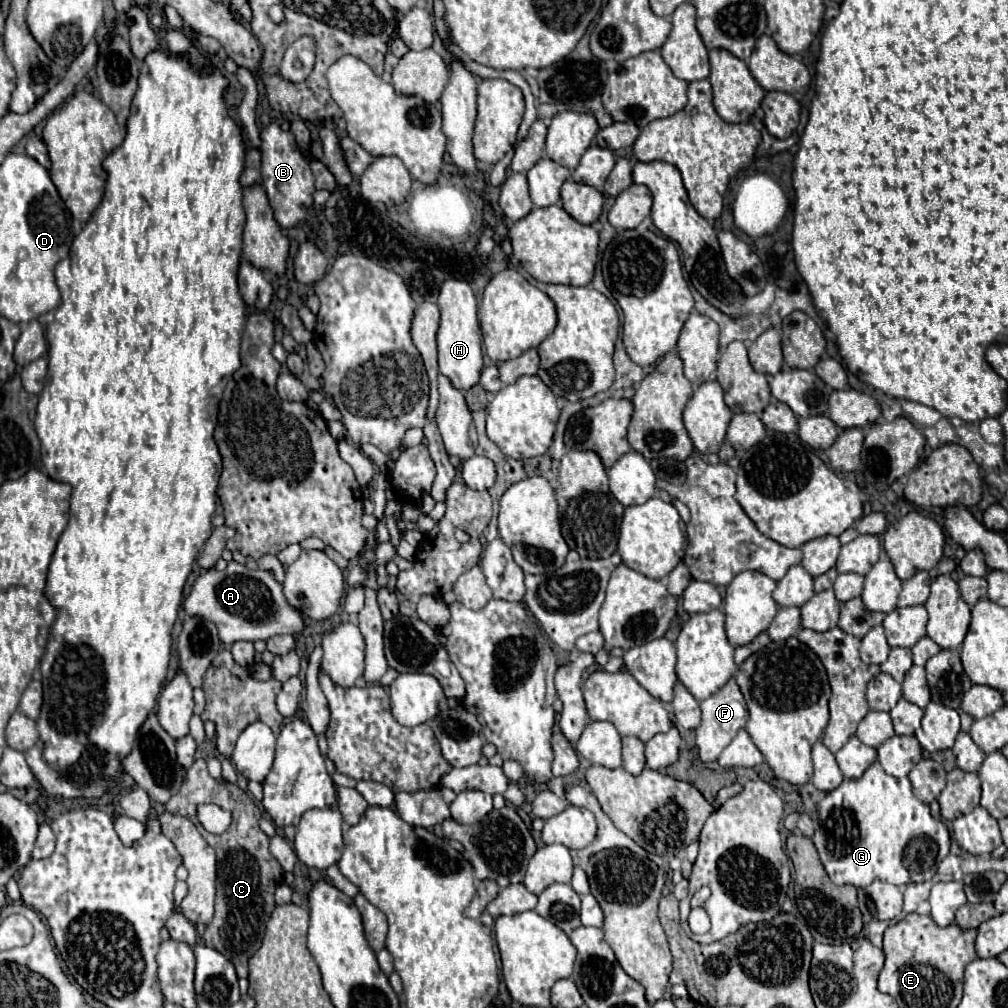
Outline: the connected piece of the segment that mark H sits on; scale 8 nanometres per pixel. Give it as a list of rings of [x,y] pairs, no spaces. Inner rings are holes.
[[[445,279],[437,305],[441,309],[441,325],[437,331],[437,349],[439,349],[439,371],[451,379],[453,387],[467,391],[479,381],[483,355],[481,355],[481,329],[477,321],[477,299],[467,281]]]

